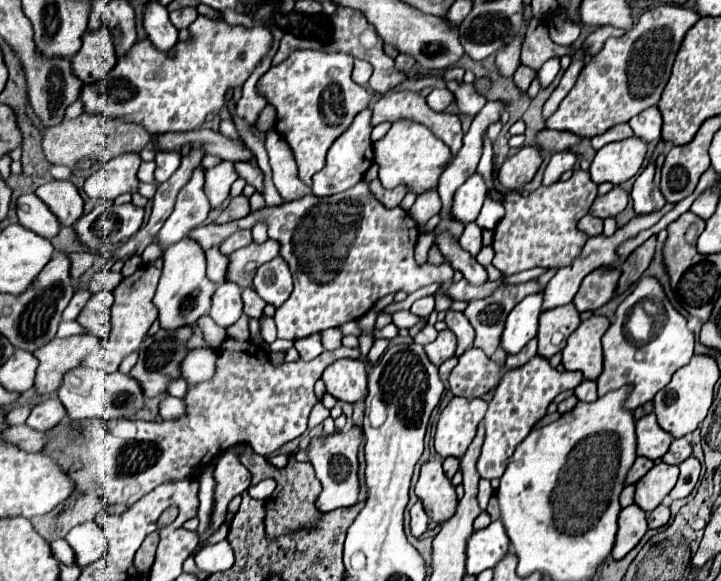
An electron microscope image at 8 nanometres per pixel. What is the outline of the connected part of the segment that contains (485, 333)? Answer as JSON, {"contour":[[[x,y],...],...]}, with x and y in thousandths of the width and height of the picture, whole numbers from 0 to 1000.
{"contour":[[[735,482],[716,492],[691,492],[674,513],[657,513],[649,520],[644,544],[660,568],[657,596],[671,602],[674,613],[682,613],[691,599],[691,582],[696,575],[696,561],[702,554],[702,540],[732,506],[752,503],[746,482]]]}

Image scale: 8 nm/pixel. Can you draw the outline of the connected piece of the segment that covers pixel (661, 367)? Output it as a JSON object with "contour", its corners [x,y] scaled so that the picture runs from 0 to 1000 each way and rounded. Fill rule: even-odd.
{"contour":[[[896,475],[896,478],[890,478],[882,489],[882,496],[857,527],[852,558],[846,558],[846,565],[835,578],[835,602],[838,602],[838,640],[832,644],[832,651],[827,657],[829,661],[829,682],[838,682],[843,671],[877,661],[877,675],[871,678],[868,692],[865,692],[865,702],[874,706],[874,709],[879,709],[885,699],[902,692],[910,682],[910,675],[918,671],[929,657],[932,644],[940,633],[946,633],[946,630],[951,630],[957,623],[960,606],[963,606],[963,575],[954,568],[951,547],[943,544],[929,527],[929,520],[924,516],[924,509],[921,509],[918,492],[913,489],[913,482]],[[890,516],[904,516],[910,523],[918,523],[924,530],[924,544],[926,547],[924,547],[924,558],[915,568],[915,575],[907,585],[902,585],[899,592],[893,592],[893,596],[885,599],[882,592],[877,592],[874,585],[868,585],[868,578],[865,578],[865,554],[868,554],[877,527],[882,520],[890,520]]]}

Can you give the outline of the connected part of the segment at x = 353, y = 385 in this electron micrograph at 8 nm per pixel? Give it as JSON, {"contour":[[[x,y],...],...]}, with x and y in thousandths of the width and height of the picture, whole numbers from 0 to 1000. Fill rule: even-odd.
{"contour":[[[469,620],[447,647],[455,678],[472,692],[499,692],[508,682],[508,630],[502,620]]]}

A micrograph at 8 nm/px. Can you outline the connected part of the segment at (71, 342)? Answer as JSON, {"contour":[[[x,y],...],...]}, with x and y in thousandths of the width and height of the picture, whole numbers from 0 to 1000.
{"contour":[[[130,575],[97,578],[97,582],[75,582],[64,596],[53,599],[47,613],[53,616],[53,640],[47,654],[47,668],[53,682],[64,682],[80,671],[86,661],[86,647],[108,633],[125,602],[139,596],[141,589],[130,582]]]}

